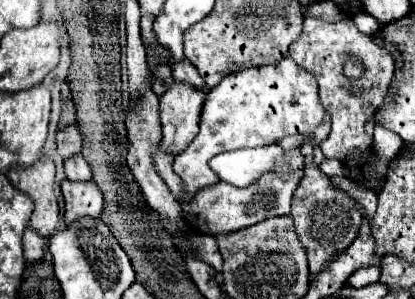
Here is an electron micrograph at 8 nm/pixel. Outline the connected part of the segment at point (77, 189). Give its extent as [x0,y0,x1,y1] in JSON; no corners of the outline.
[61,180,103,226]

